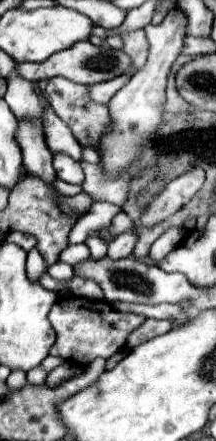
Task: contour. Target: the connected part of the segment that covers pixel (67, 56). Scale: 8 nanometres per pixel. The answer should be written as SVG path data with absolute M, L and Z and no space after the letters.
M79 41L77 45L63 49L61 53L53 53L53 57L45 59L43 63L19 63L17 65L17 73L21 77L25 77L27 81L41 81L41 79L53 79L53 77L65 77L69 81L75 83L83 83L83 85L93 85L93 83L101 83L107 79L113 79L125 71L135 71L131 67L129 57L123 51L115 51L109 47L95 47L89 41Z

